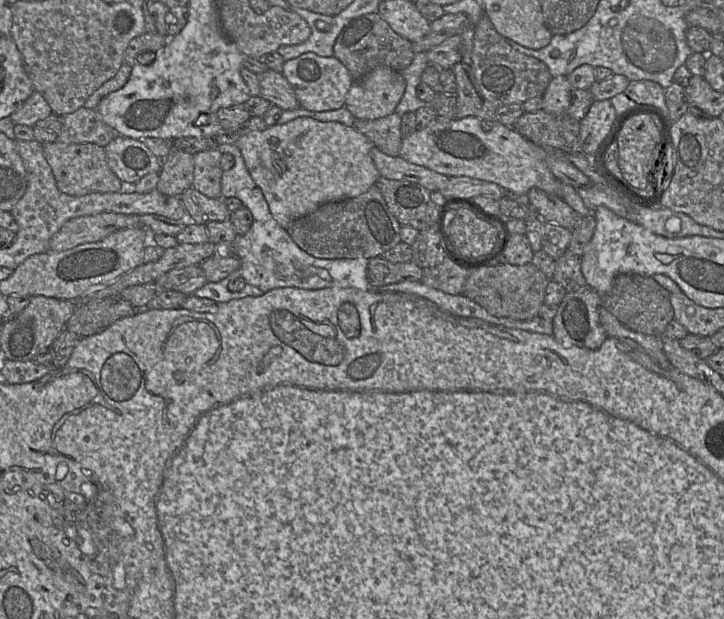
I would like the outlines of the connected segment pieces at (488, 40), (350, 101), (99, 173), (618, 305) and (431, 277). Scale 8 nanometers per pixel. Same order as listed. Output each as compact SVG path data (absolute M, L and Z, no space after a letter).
M483 15L474 26L472 49L472 83L479 95L497 108L509 104L523 104L527 100L543 96L552 75L541 60L525 55L510 46Z
M379 66L354 81L346 95L344 107L356 119L379 119L395 112L405 88L401 72Z
M57 141L42 145L44 157L61 192L70 196L84 196L93 192L120 192L126 188L108 166L103 147L93 143L64 144Z
M619 273L610 291L601 294L601 306L629 329L650 336L662 336L668 323L674 319L670 292L659 285L653 277L637 273Z
M445 258L435 267L424 268L420 282L448 294L463 295L469 273Z

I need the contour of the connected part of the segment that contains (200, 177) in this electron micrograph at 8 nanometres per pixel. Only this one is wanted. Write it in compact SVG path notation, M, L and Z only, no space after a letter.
M218 149L193 155L194 178L192 187L208 198L221 197L222 169L219 166L222 153Z

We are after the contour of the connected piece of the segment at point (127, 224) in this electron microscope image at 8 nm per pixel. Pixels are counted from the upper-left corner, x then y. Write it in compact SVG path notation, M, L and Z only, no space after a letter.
M105 212L73 218L51 237L49 251L68 250L100 241L116 231L137 227L142 227L139 215Z

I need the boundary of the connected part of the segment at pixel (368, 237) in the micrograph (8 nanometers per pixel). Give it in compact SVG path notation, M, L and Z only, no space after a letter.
M373 185L365 193L341 202L321 205L310 214L296 219L286 230L299 248L322 259L372 259L382 255L401 242L401 225L390 212L380 189Z

